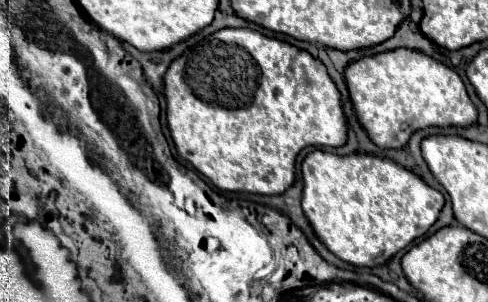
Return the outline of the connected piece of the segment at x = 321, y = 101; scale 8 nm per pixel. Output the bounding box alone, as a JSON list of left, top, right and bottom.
[164,28,348,194]

